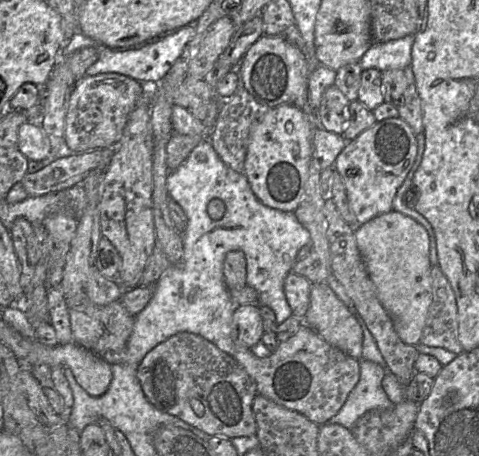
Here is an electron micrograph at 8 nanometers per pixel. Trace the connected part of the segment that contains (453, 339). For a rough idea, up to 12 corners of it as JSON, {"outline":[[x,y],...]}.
{"outline":[[431,268],[432,301],[420,344],[463,352],[454,290]]}

